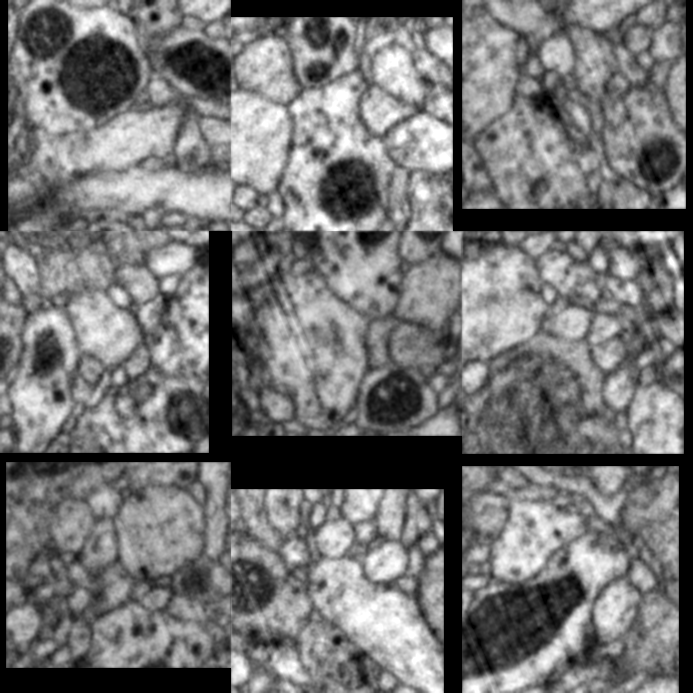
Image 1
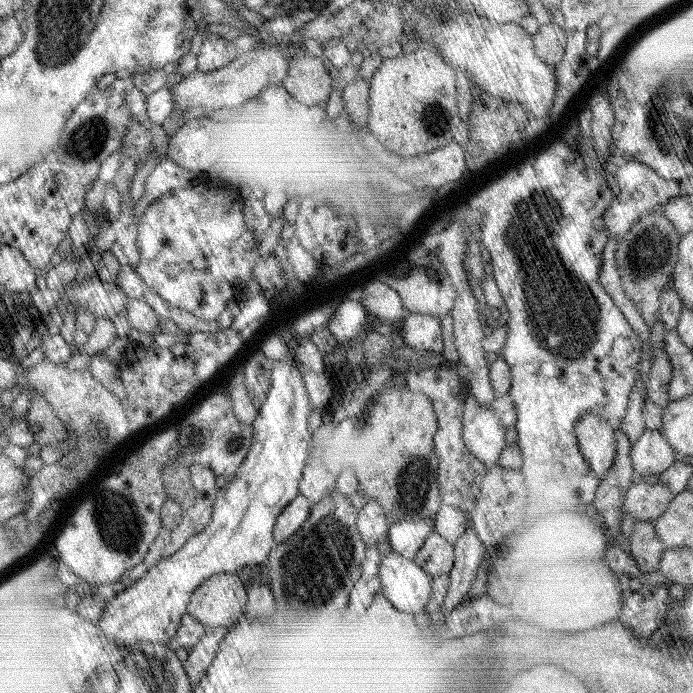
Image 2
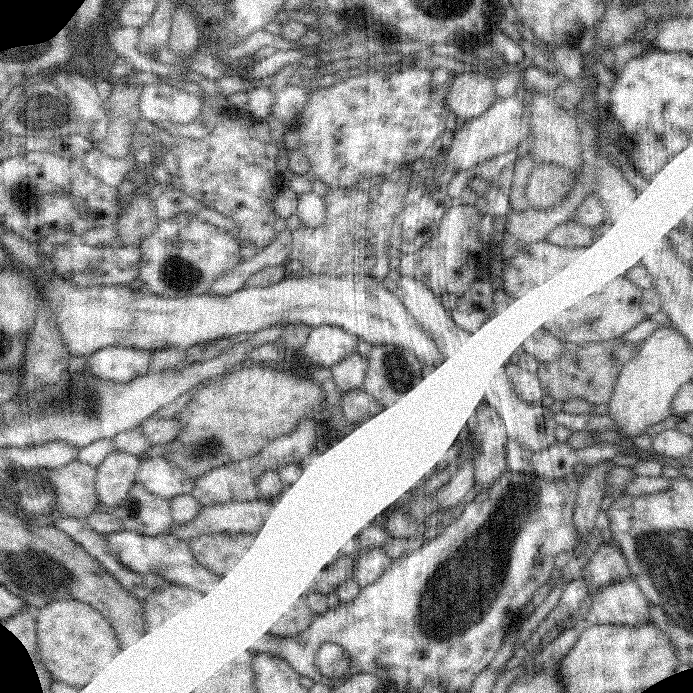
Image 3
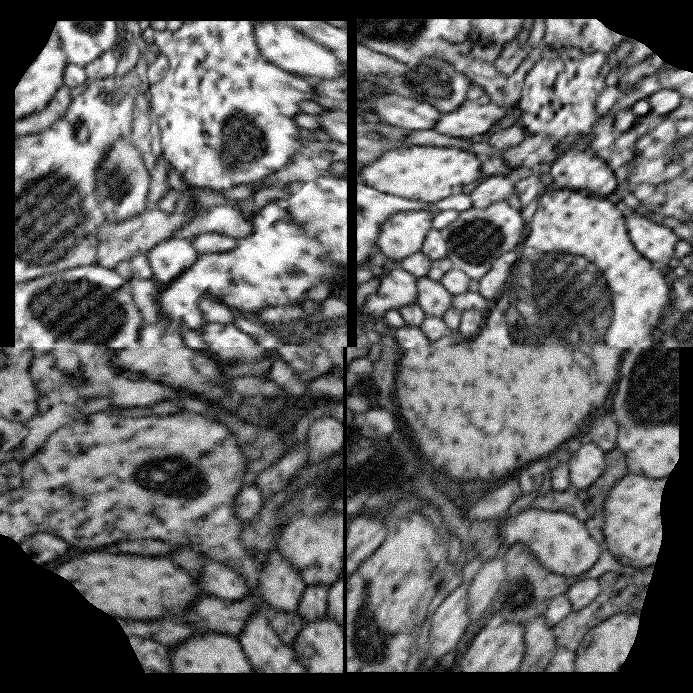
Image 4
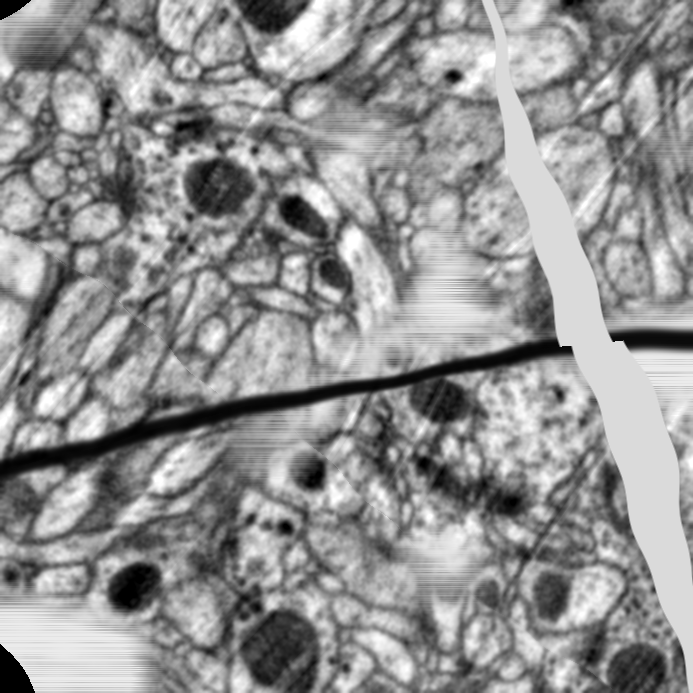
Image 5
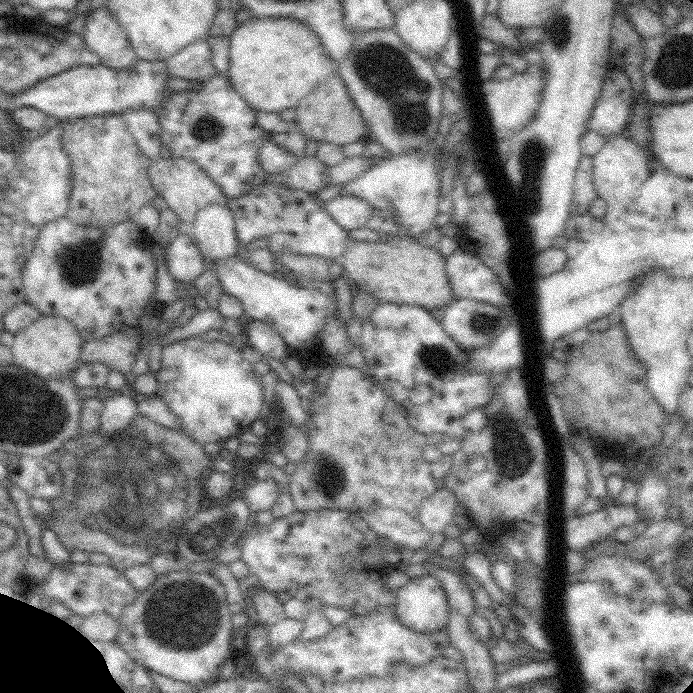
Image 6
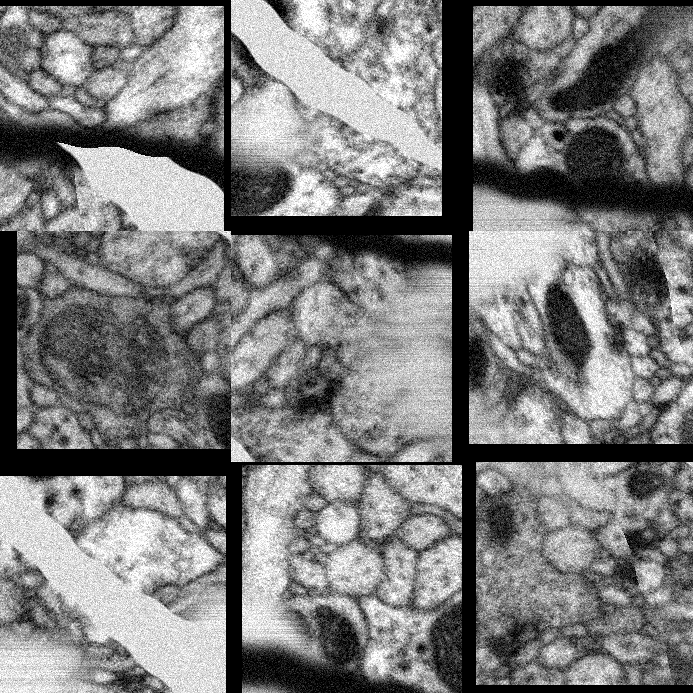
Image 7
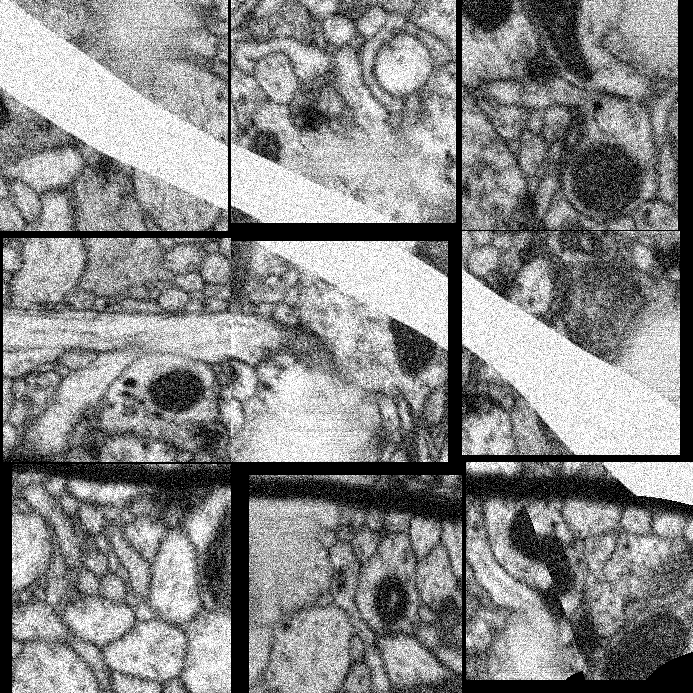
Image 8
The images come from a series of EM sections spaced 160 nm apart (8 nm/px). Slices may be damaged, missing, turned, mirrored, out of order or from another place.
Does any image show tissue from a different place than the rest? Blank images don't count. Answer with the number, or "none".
4

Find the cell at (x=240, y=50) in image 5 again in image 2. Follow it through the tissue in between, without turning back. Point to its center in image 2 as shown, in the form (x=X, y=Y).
(x=684, y=212)

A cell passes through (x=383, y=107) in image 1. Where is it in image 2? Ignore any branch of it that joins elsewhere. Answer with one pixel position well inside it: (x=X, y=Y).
(x=686, y=523)

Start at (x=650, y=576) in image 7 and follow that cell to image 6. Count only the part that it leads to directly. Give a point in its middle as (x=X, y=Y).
(x=436, y=513)

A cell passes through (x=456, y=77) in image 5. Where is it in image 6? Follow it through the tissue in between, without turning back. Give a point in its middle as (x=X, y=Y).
(x=657, y=314)

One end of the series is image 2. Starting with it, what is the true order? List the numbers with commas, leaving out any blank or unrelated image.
2, 3, 5, 8, 6, 7, 1

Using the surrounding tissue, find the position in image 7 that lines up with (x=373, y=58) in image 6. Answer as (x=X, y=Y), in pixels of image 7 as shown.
(x=350, y=636)

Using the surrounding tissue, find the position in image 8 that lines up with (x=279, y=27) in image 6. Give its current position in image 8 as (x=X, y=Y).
(x=307, y=678)

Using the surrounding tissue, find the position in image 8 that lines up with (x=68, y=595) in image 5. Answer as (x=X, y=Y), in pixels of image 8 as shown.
(x=532, y=605)

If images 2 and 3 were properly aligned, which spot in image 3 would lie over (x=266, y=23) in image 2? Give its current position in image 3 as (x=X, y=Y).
(x=598, y=125)

